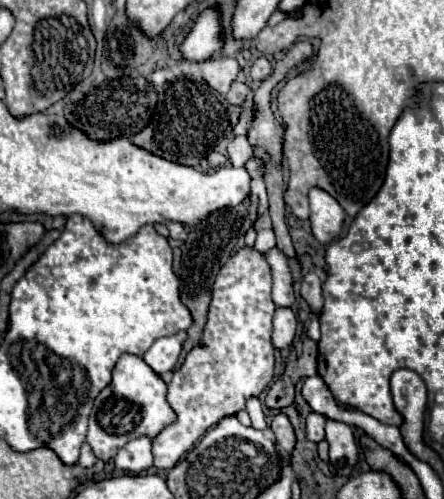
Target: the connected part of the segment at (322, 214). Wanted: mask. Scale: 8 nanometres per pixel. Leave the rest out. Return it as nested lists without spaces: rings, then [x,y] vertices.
[[[312,188],[308,196],[310,196],[312,234],[316,236],[318,242],[330,244],[342,232],[344,210],[328,192],[324,192],[320,188]]]

